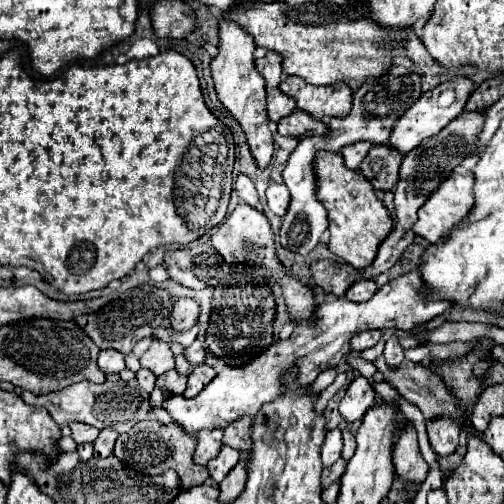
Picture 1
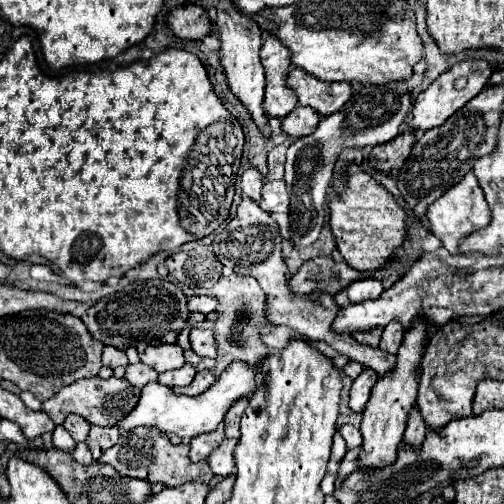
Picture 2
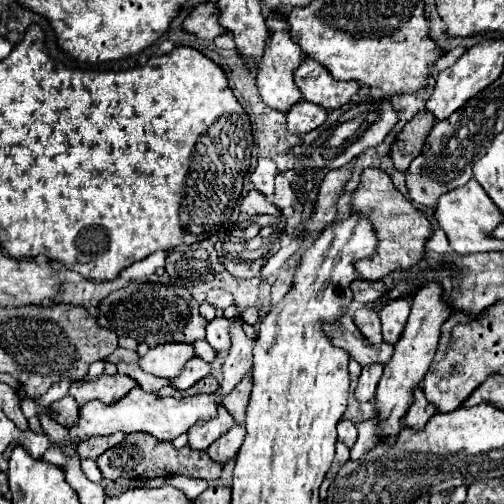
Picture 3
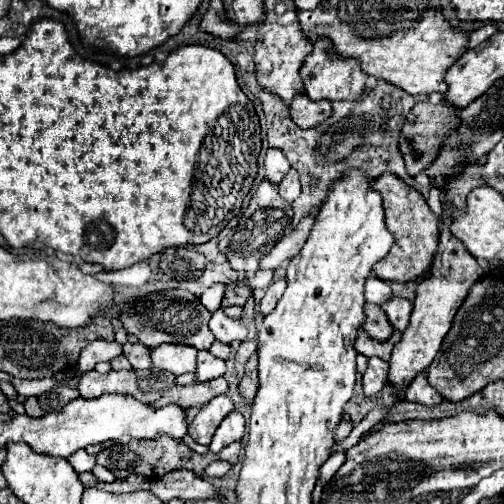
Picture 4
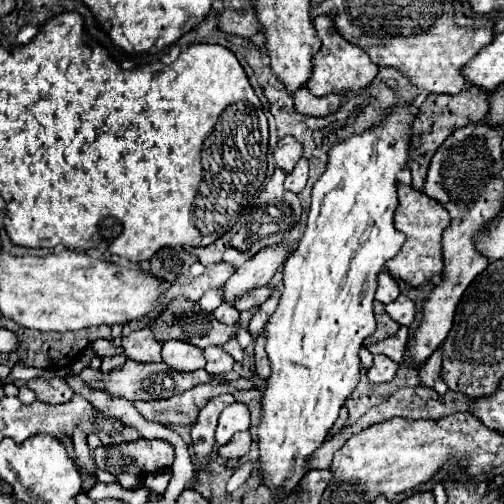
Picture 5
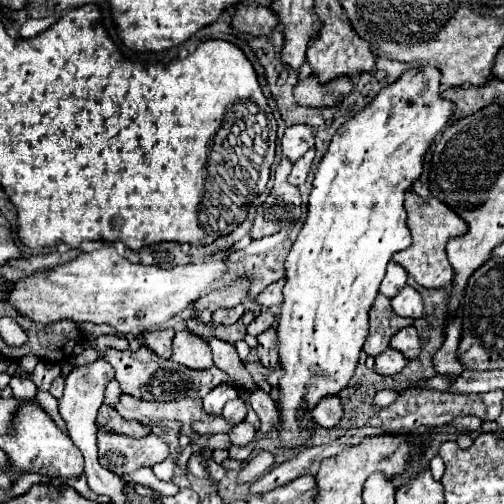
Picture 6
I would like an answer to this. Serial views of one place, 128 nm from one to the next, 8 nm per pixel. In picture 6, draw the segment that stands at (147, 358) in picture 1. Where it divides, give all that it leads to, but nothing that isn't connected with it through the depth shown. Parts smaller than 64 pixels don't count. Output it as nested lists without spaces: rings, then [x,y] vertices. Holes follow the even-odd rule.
[[[178,330],[172,340],[172,356],[174,362],[192,368],[192,370],[206,370],[212,366],[212,352],[206,342],[190,332]]]

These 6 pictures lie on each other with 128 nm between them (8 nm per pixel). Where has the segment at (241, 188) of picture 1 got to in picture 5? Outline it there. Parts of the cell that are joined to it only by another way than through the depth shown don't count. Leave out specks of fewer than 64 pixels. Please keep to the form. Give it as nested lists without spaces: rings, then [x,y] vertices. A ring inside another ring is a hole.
[[[292,138],[278,140],[278,144],[274,148],[276,168],[280,168],[286,174],[290,174],[292,168],[296,166],[296,162],[300,160],[300,156],[302,156],[302,148],[300,148],[300,144],[296,144],[296,140],[292,140]]]

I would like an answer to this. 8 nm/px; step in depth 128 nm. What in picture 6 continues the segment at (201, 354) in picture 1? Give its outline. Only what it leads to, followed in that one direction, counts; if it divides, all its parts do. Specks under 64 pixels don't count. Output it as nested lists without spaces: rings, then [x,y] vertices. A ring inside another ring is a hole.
[[[244,304],[236,306],[236,308],[218,308],[218,310],[212,314],[212,320],[214,320],[216,324],[224,324],[224,326],[226,326],[226,324],[238,322],[244,312],[246,312]]]

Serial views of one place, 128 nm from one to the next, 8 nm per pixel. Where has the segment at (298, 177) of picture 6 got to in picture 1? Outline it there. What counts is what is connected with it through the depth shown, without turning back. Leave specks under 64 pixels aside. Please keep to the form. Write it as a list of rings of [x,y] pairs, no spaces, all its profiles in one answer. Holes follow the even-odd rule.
[[[270,184],[266,190],[266,204],[276,216],[284,216],[290,204],[290,192],[284,184]]]

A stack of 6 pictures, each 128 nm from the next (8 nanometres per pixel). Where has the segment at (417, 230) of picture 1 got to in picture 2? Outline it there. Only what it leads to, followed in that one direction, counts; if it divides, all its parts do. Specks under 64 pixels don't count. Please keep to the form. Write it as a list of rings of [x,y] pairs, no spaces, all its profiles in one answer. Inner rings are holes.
[[[468,172],[456,186],[452,186],[448,192],[444,192],[436,202],[432,202],[426,210],[426,218],[430,224],[430,232],[442,240],[442,246],[450,252],[458,252],[458,240],[464,238],[468,232],[474,232],[476,228],[484,228],[490,220],[488,204],[484,200],[482,188],[478,186],[478,180],[472,172]]]

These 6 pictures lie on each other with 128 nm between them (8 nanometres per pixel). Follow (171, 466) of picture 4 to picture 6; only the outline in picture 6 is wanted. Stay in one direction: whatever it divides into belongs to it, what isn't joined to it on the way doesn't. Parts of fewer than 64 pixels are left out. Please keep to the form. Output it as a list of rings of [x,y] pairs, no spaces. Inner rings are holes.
[[[242,422],[230,430],[230,442],[236,446],[248,446],[254,440],[254,434],[256,434],[254,426],[250,426],[248,422]],[[98,432],[98,454],[100,466],[114,474],[130,474],[142,466],[152,468],[154,464],[162,462],[170,450],[168,444],[148,434],[144,438],[128,438],[128,436],[112,436],[110,432]]]

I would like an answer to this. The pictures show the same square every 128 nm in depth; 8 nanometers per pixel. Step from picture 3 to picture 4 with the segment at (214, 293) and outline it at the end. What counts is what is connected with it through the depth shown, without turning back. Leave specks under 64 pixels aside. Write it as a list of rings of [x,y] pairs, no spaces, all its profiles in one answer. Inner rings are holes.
[[[236,286],[236,288],[228,288],[224,290],[224,298],[222,298],[222,306],[244,306],[248,300],[250,292],[244,286]]]

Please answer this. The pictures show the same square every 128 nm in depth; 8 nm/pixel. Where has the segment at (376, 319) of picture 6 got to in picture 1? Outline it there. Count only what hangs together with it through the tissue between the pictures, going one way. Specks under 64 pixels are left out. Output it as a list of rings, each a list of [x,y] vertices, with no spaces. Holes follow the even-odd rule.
[[[366,330],[366,332],[358,332],[352,342],[350,342],[350,348],[356,350],[356,352],[362,352],[366,348],[372,348],[376,346],[376,342],[382,338],[382,332],[380,330]]]

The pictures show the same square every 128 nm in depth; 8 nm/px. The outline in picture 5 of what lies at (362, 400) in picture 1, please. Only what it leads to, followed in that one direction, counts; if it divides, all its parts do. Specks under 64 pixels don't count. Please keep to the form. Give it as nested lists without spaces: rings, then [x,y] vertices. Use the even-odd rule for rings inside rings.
[[[374,356],[374,364],[372,368],[368,370],[368,380],[370,382],[390,382],[394,378],[398,370],[398,364],[394,360],[388,360],[386,356]]]

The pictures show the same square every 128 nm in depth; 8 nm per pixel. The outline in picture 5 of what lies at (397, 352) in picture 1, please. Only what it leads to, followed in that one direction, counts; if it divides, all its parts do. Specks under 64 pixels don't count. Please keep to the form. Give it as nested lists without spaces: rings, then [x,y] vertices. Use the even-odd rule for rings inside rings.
[[[400,294],[394,302],[386,304],[386,312],[388,312],[390,318],[396,320],[398,324],[410,326],[412,320],[414,320],[414,302],[412,302],[408,296]]]

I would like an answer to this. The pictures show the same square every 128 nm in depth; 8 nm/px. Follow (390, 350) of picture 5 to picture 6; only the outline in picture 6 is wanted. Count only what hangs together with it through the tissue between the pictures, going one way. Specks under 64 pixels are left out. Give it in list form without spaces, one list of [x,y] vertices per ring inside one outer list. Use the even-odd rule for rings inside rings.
[[[408,326],[408,328],[402,328],[400,332],[396,332],[390,340],[390,348],[402,352],[404,358],[408,358],[408,360],[414,360],[420,352],[420,342],[418,342],[416,328]]]

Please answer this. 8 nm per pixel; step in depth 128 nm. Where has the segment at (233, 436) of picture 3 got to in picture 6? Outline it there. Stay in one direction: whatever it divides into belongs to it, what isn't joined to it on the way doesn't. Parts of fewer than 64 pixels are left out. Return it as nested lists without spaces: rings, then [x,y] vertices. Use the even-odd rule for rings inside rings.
[[[242,398],[230,400],[230,402],[224,406],[222,416],[224,416],[224,420],[228,420],[232,426],[244,422],[244,418],[246,418],[246,402],[244,402]]]

